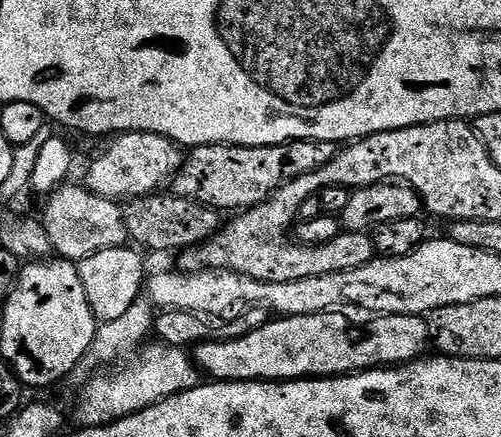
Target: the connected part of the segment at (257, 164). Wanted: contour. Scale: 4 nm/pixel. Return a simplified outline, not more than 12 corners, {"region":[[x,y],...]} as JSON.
{"region":[[334,143],[190,148],[174,194],[256,207],[324,167]]}

